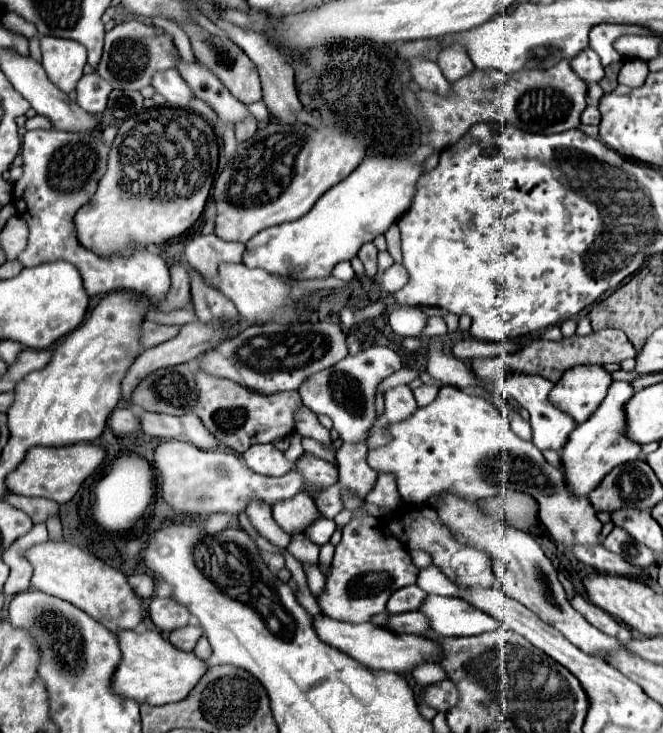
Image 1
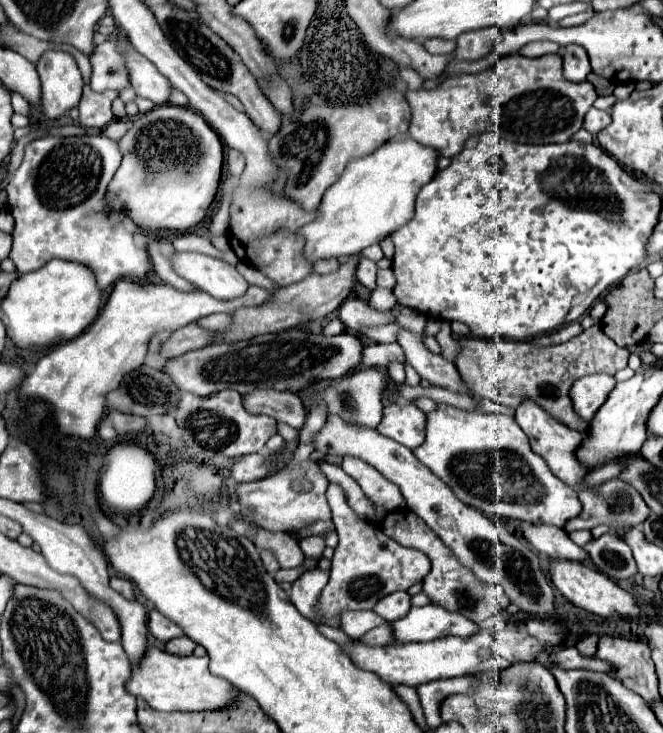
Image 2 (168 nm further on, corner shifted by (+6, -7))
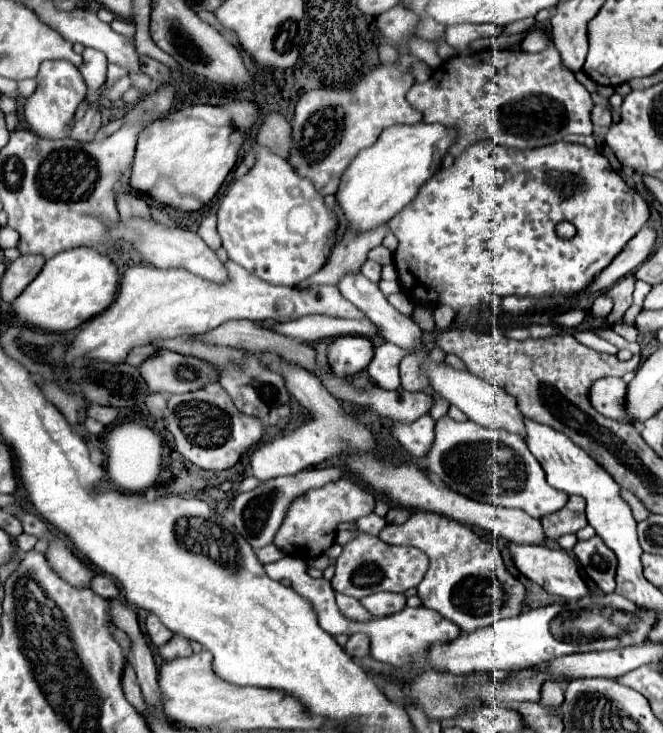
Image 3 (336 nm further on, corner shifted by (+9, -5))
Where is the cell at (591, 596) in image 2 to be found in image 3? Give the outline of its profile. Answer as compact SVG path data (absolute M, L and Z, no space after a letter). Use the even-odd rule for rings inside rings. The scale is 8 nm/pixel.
M510 544L510 554L512 554L512 560L514 560L516 568L524 576L528 576L532 582L540 584L548 594L556 594L556 596L562 596L566 600L582 600L584 596L592 594L588 584L580 576L576 560L570 554L566 554L564 550L556 550L556 548L548 548L548 546Z

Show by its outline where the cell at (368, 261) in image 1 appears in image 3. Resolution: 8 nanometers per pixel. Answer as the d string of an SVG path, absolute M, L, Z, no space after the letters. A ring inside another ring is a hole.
M366 260L360 272L362 272L368 280L372 280L372 282L380 282L380 268L382 268L380 264L376 264L376 262L372 262L372 260Z

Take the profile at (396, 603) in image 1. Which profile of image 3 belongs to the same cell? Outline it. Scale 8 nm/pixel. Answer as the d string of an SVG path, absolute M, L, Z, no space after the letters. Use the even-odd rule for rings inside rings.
M378 592L360 600L362 606L374 616L390 616L406 606L406 596L398 592Z

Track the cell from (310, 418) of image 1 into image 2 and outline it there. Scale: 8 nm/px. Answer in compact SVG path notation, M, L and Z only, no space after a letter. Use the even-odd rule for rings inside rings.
M271 388L269 390L253 390L251 394L243 394L243 406L249 414L265 414L265 416L271 416L277 422L285 422L293 428L303 428L305 418L307 418L301 398L291 390L271 390Z

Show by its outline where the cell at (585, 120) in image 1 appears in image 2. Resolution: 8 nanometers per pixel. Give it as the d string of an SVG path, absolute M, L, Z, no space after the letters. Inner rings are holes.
M591 108L587 112L587 118L585 118L585 124L583 128L589 130L591 134L597 134L599 130L603 130L605 126L611 124L611 114L609 112L603 112L603 110L597 110L597 108Z

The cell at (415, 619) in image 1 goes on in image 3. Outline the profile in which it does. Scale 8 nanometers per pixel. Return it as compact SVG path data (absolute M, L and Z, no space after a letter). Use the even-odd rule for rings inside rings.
M358 632L358 634L352 634L348 644L346 644L346 652L352 656L352 658L364 658L370 654L370 640L368 640L368 634L364 632Z

